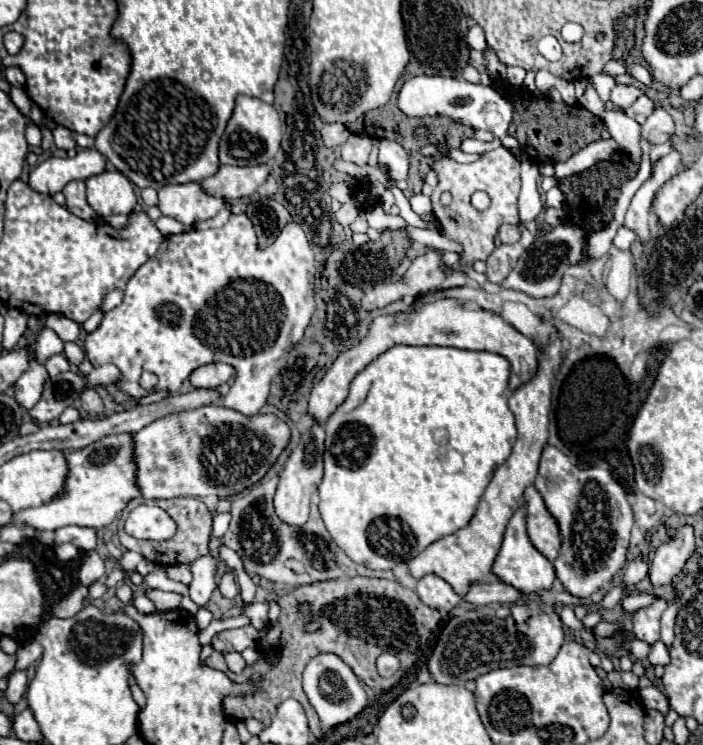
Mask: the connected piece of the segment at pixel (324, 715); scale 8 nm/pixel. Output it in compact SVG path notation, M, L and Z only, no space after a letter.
M317 654L303 672L303 692L309 704L315 708L319 720L327 728L335 728L353 720L367 706L367 692L355 678L353 670L335 654Z

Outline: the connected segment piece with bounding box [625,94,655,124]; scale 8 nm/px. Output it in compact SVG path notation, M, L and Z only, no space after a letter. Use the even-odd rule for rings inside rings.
M643 94L643 96L639 96L639 100L637 100L633 106L629 106L629 108L625 110L625 114L627 114L629 118L637 120L639 124L643 124L653 110L655 110L655 102Z

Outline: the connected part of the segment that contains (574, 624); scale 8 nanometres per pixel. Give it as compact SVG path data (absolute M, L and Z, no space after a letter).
M563 606L563 608L559 610L559 618L561 618L561 622L563 622L565 626L569 626L571 630L583 630L583 624L575 618L573 608L569 608L569 606Z

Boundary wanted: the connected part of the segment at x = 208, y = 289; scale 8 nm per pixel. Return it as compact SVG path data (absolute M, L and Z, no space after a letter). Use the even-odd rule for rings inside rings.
M231 214L227 224L221 228L165 236L163 246L157 250L157 254L149 258L127 282L123 302L117 308L109 310L99 328L87 336L85 352L93 366L103 366L107 362L115 364L123 372L123 380L117 386L135 398L147 396L147 390L141 390L139 386L141 372L153 372L159 378L155 386L157 390L177 392L195 368L207 362L225 362L235 368L237 383L230 388L229 395L222 398L221 404L239 410L241 414L253 416L267 400L271 378L279 374L289 358L289 352L303 338L313 310L315 260L303 228L291 222L281 230L277 240L269 248L259 248L253 224L247 214ZM243 334L245 346L239 342L239 336Z

